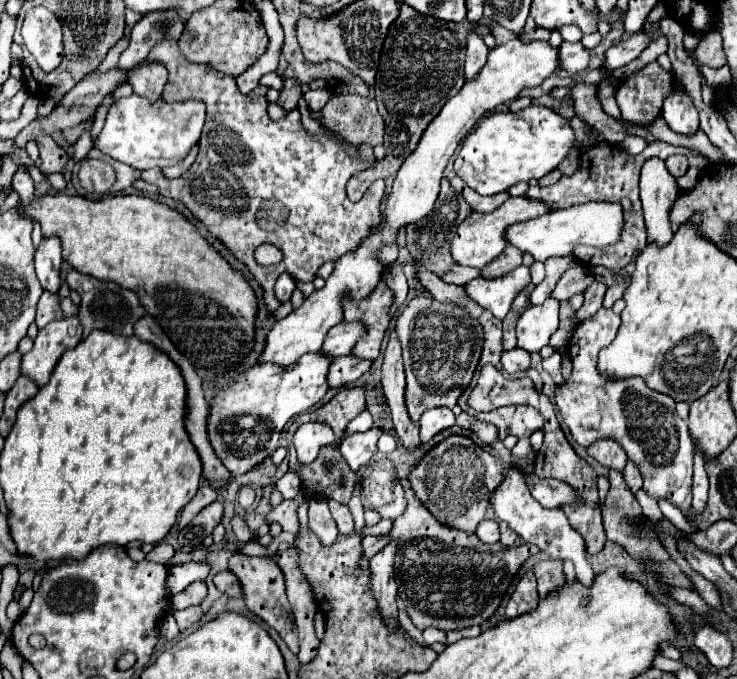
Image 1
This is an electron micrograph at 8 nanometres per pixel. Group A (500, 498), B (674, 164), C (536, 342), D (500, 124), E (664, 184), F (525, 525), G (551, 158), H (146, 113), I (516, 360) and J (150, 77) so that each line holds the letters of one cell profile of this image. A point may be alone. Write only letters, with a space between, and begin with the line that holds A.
A F
B
C
D G
E
H
I
J

